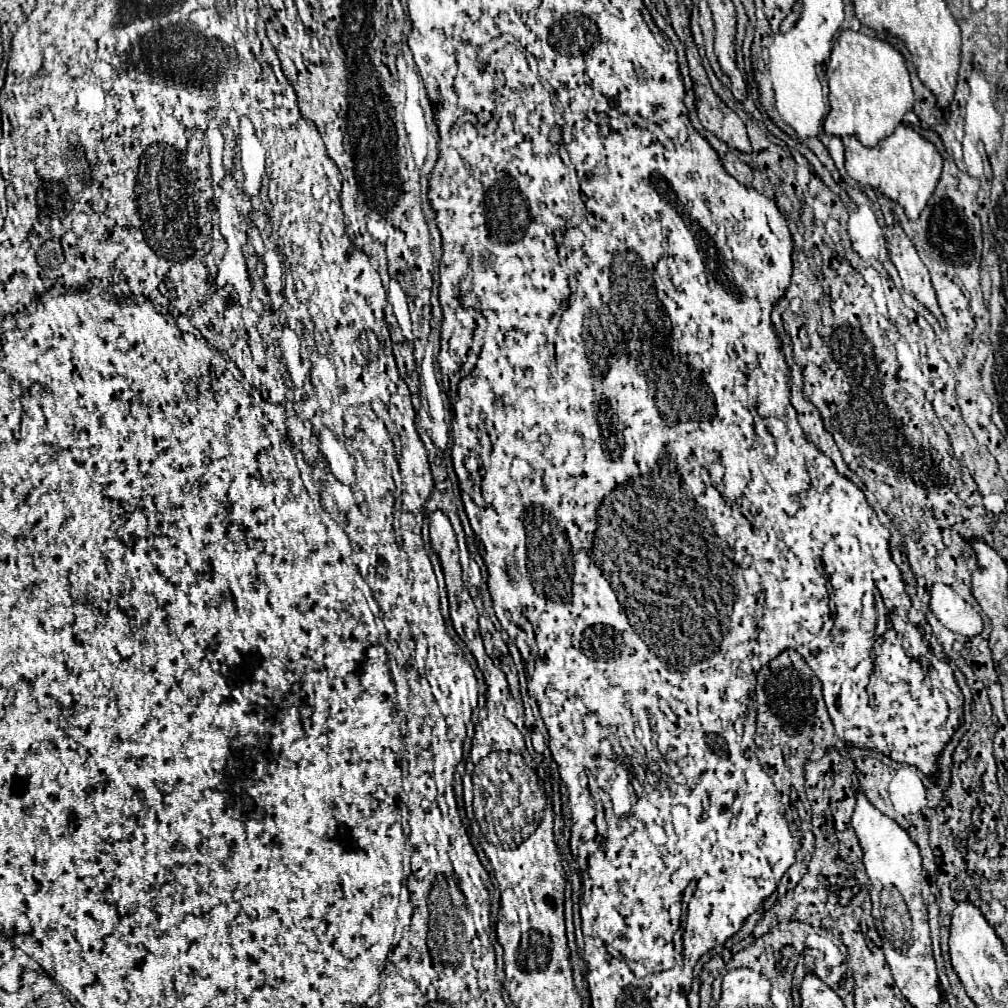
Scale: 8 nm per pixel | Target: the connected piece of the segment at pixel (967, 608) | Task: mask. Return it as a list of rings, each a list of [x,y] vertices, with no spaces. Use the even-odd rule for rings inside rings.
[[[935,584],[931,588],[931,610],[937,620],[955,634],[971,638],[983,630],[979,612],[945,584]]]

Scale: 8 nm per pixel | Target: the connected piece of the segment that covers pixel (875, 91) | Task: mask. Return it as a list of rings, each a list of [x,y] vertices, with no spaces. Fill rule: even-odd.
[[[843,30],[833,44],[827,64],[831,112],[825,118],[825,132],[833,136],[855,134],[863,146],[875,146],[893,134],[905,112],[913,108],[915,96],[903,54],[885,40],[865,36],[861,32]]]

